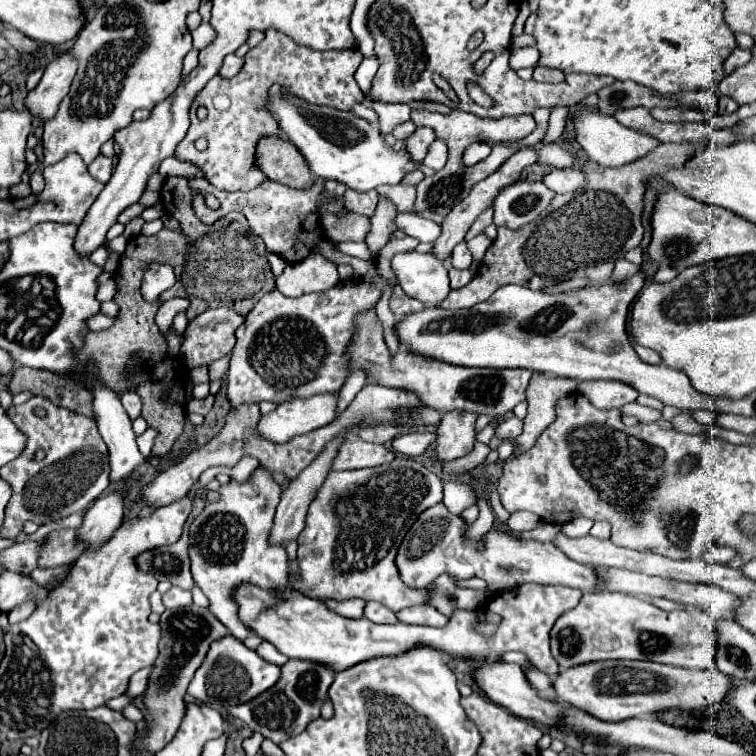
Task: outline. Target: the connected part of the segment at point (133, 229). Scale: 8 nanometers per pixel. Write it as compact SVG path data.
M140 216L133 218L125 225L123 236L128 240L141 233L141 228L144 224L144 220Z

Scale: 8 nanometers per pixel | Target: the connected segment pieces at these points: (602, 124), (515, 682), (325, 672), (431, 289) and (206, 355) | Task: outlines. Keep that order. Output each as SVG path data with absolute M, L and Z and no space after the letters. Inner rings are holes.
M586 106L576 108L572 122L574 122L574 132L576 132L576 142L586 150L590 160L594 160L602 166L616 168L616 166L630 164L632 160L642 158L646 152L650 152L654 146L658 146L658 140L654 140L652 136L636 132L634 128L626 128L612 116L598 114L596 110L586 108Z
M484 662L480 668L472 672L472 680L478 690L482 690L492 702L496 702L502 708L508 708L512 714L526 718L526 720L536 720L546 726L554 724L554 720L560 716L560 704L544 700L538 696L536 690L530 688L528 680L522 674L522 668L518 664L506 664L506 662Z
M290 658L286 664L282 664L282 678L278 678L278 684L274 688L266 690L262 696L256 696L242 706L228 708L228 712L240 718L252 732L260 732L274 744L282 744L282 740L304 732L306 726L320 716L320 708L328 700L326 692L332 680L334 674L330 672L330 668L322 668L322 664L314 664L310 660Z
M418 250L394 254L392 272L398 278L398 286L426 308L438 306L450 292L448 270L444 262L432 254L422 254Z
M212 308L202 312L188 324L180 356L190 368L212 364L232 352L236 330L242 324L244 316L232 308Z

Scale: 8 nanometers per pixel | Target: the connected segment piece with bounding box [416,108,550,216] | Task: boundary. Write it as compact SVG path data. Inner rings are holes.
M536 108L532 116L534 116L538 128L536 128L530 136L526 136L524 140L518 140L518 142L514 142L514 144L510 144L510 146L494 146L494 148L492 148L492 154L490 154L486 160L478 162L476 166L466 166L466 164L462 164L462 160L448 160L446 166L444 166L440 172L436 172L432 178L424 178L424 180L418 184L418 198L416 198L416 202L426 202L424 208L428 208L428 210L432 210L432 212L436 212L436 214L440 214L440 216L446 216L446 214L452 210L454 204L462 202L462 200L470 194L470 190L472 190L474 184L478 184L480 180L484 180L486 176L490 176L494 170L498 170L498 168L512 156L512 152L516 152L516 150L522 148L522 146L534 146L534 144L538 144L538 142L542 140L544 132L546 132L546 128L548 128L550 111L548 108Z

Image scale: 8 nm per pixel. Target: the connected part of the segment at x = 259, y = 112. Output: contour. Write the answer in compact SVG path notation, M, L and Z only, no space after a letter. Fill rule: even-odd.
M270 28L264 40L246 54L244 68L230 80L214 76L194 98L190 108L190 128L184 140L176 148L176 156L182 162L190 162L204 172L204 178L218 190L252 190L266 176L254 164L254 146L262 136L280 136L276 120L264 110L266 94L272 84L290 88L296 96L312 102L324 104L338 110L350 110L356 102L362 102L362 90L354 80L354 72L362 62L362 54L356 48L318 52L300 44L294 44L290 36ZM206 106L208 118L198 120L196 108ZM198 138L208 140L204 152L196 150L194 142Z

